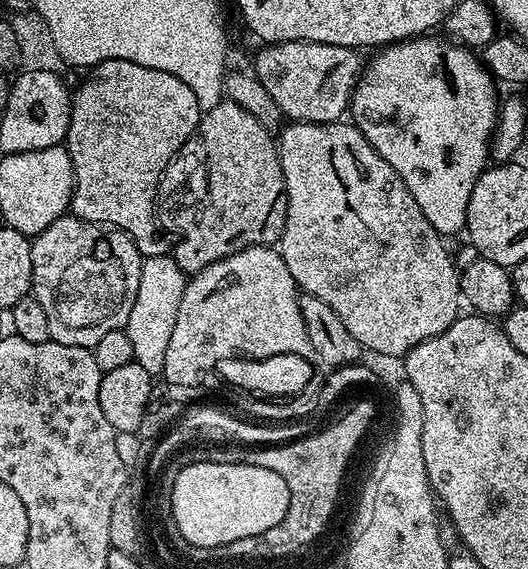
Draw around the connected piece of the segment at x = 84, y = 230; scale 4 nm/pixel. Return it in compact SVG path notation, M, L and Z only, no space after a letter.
M72 214L60 216L47 230L31 240L31 266L33 267L32 296L47 314L51 325L49 339L56 344L93 349L111 330L124 329L131 318L131 306L135 306L135 293L139 290L141 251L127 233L107 224L92 224Z

